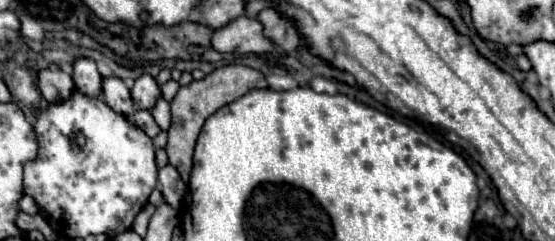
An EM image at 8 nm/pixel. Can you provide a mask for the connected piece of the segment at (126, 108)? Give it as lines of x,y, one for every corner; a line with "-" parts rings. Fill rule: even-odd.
117,77
103,79
103,99
115,113
119,113
123,117
131,117
131,113
137,111
135,103
131,99
129,87

